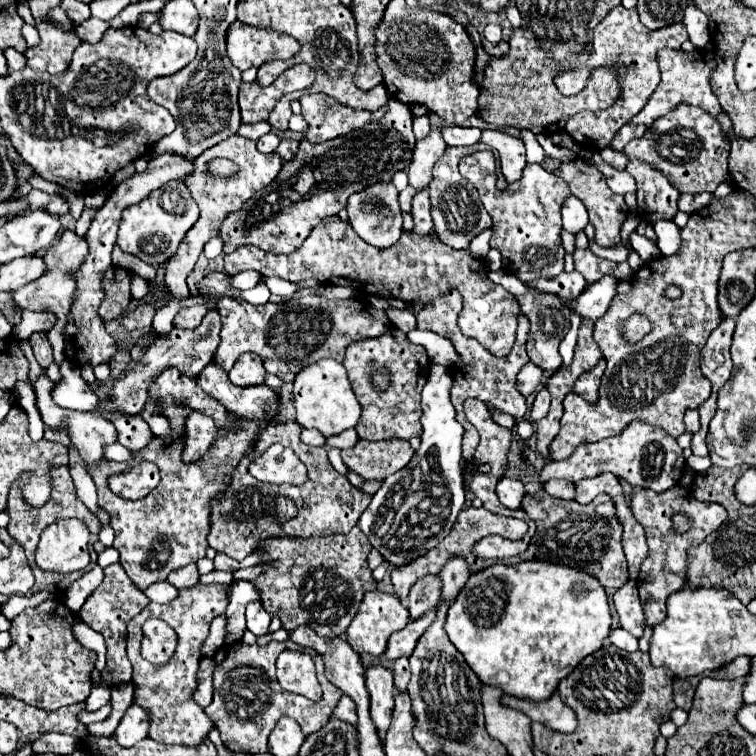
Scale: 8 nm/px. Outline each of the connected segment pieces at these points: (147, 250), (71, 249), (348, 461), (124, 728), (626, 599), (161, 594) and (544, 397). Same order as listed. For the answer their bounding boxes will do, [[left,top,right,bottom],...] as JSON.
[[118,187,198,267],[14,231,88,365],[342,439,414,481],[114,703,148,747],[612,581,646,639],[144,581,178,603],[530,387,550,421]]

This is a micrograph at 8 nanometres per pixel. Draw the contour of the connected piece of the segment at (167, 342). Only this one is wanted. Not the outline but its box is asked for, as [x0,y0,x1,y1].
[100,311,222,415]

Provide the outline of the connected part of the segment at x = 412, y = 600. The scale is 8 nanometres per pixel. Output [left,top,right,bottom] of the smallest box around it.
[408,575,442,619]

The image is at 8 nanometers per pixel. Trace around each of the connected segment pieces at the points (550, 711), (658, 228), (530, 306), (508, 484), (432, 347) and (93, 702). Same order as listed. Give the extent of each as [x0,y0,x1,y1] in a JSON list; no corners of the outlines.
[[502,693,578,733],[653,221,680,255],[516,295,570,371],[496,477,524,509],[406,329,456,367],[86,685,110,711]]

